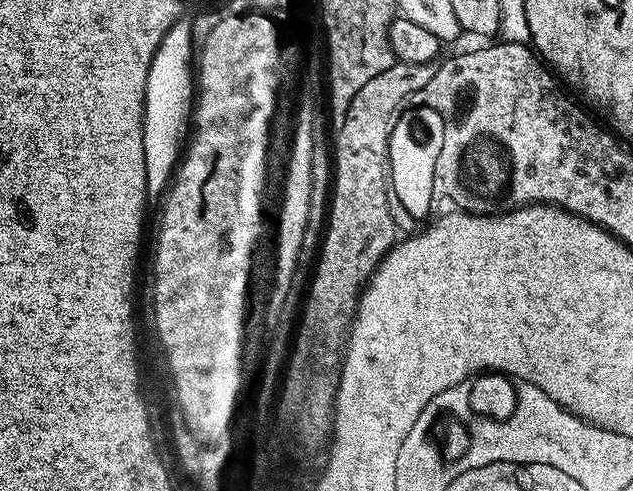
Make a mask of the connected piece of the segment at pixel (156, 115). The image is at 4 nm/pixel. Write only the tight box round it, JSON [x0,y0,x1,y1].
[144,17,194,199]

